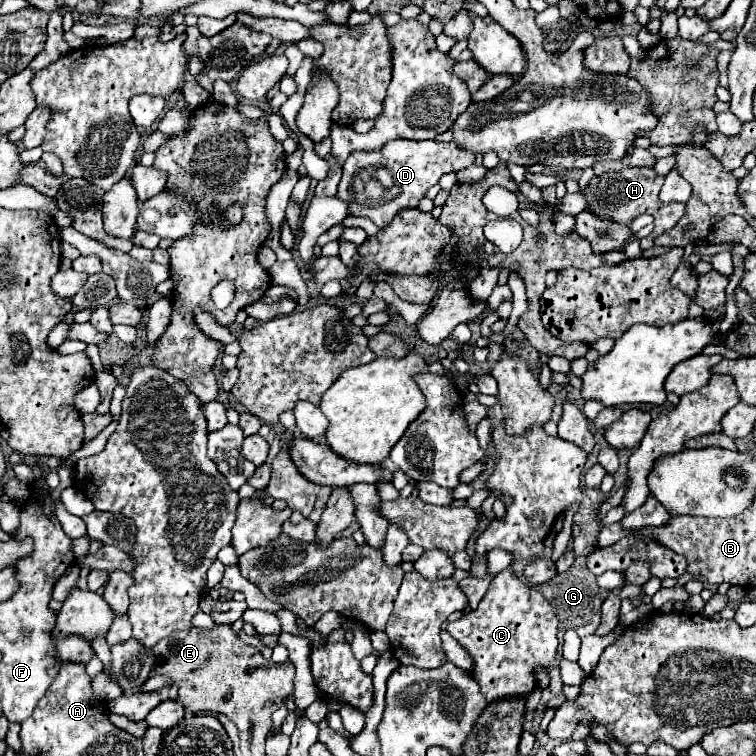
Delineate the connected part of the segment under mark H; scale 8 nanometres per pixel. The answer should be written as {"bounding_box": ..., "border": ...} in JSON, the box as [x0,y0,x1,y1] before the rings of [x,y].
{"bounding_box":[585,168,685,248],"border":[[[623,168],[621,172],[609,172],[603,176],[595,176],[591,180],[591,184],[585,190],[585,200],[587,200],[587,210],[595,212],[597,216],[615,220],[619,224],[631,224],[633,218],[637,218],[639,214],[651,214],[655,218],[655,230],[651,236],[641,238],[641,248],[651,248],[655,236],[663,234],[665,230],[673,228],[677,224],[677,220],[683,216],[685,212],[685,204],[681,202],[671,202],[671,204],[663,204],[659,200],[659,190],[663,186],[663,176],[659,176],[653,168]]]}

